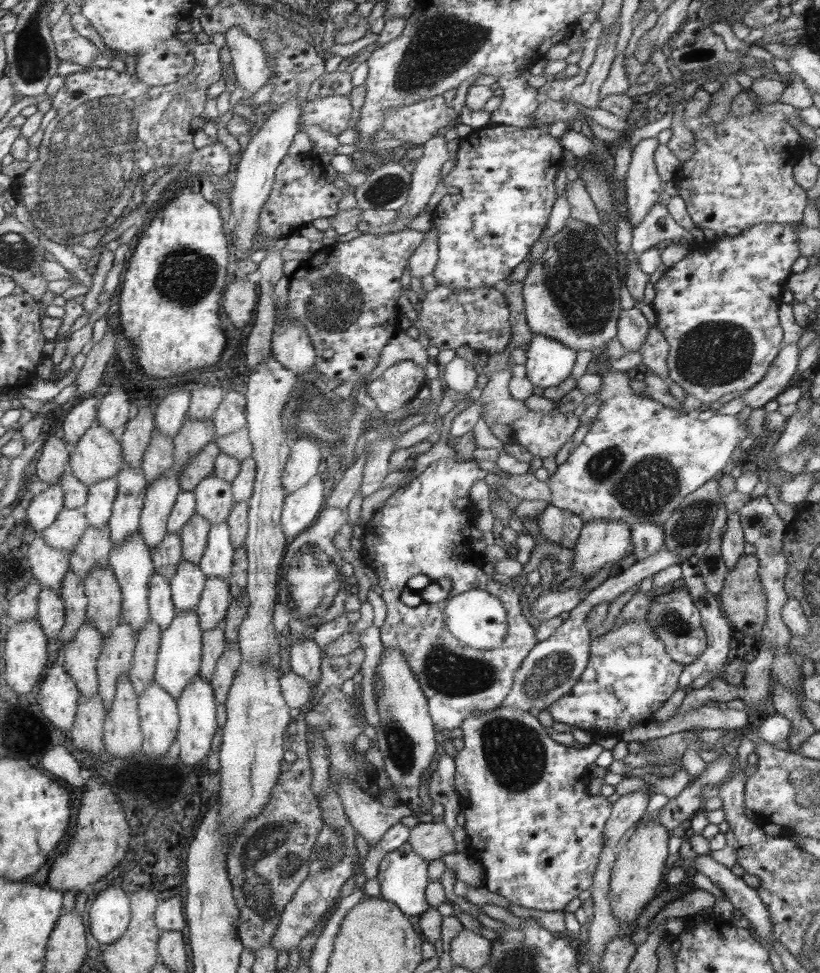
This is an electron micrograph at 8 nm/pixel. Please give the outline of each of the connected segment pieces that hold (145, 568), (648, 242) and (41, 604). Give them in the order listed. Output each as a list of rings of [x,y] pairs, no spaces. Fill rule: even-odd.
[[[139,530],[131,534],[122,544],[112,544],[109,552],[109,567],[116,575],[121,585],[121,593],[124,595],[124,600],[121,602],[121,619],[128,623],[128,627],[132,627],[136,636],[138,631],[152,620],[149,612],[149,589],[151,578],[154,577],[156,571],[153,564],[151,551],[146,546],[145,539],[142,538]]]
[[[654,203],[646,218],[638,223],[638,226],[633,227],[632,234],[631,251],[635,254],[636,261],[642,252],[656,247],[662,240],[673,238],[686,238],[690,242],[694,240],[686,228],[682,228],[672,219],[668,208],[659,203]]]
[[[43,588],[37,596],[37,618],[46,637],[54,638],[65,627],[65,603],[53,590]]]

